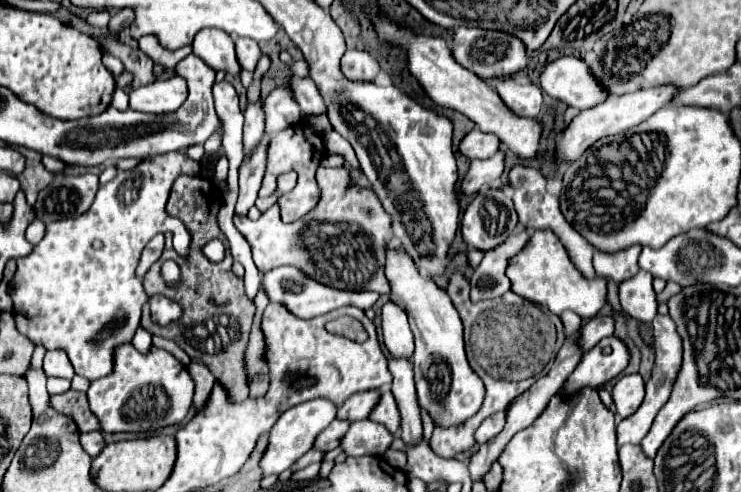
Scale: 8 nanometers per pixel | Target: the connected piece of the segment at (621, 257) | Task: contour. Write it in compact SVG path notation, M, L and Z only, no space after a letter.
M630 245L628 249L622 249L620 253L594 253L594 269L600 277L610 277L616 283L622 283L630 277L634 277L640 267L638 267L638 255L642 247L640 245Z

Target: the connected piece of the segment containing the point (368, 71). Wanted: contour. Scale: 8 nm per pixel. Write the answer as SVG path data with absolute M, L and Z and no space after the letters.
M346 51L340 69L350 81L374 81L380 67L366 51Z

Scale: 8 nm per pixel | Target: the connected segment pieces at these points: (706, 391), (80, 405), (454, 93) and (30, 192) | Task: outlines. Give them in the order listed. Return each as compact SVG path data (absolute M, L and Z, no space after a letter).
M676 295L676 297L672 297L672 299L668 301L670 315L672 315L672 319L676 321L678 333L680 333L680 337L682 337L682 341L684 341L684 363L682 363L680 375L678 375L678 379L676 379L676 383L674 383L670 401L660 409L660 413L656 415L654 423L652 423L650 433L648 433L648 435L644 437L644 441L642 441L642 449L644 449L644 453L646 453L650 459L654 459L656 451L658 451L660 445L668 439L668 433L672 433L672 429L676 427L676 421L680 421L680 417L684 417L684 413L690 413L690 411L694 411L698 405L708 403L708 401L712 401L712 399L720 399L720 389L712 389L712 385L704 385L704 381L700 381L700 373L696 373L696 361L692 361L692 337L690 337L690 333L688 333L688 321L682 317L684 313L680 313L680 305L684 307L684 303L680 303L680 295Z
M70 389L68 393L58 395L58 411L64 413L64 415L74 417L74 421L76 421L76 425L80 427L82 433L100 431L100 423L98 423L98 419L92 415L86 397L84 397L80 391Z
M374 21L376 23L376 33L382 41L394 41L394 47L402 45L402 49L408 53L408 69L410 73L420 81L420 85L426 89L428 97L442 105L460 111L468 119L472 119L480 131L488 131L498 135L498 139L506 145L506 149L516 155L518 159L532 161L540 153L540 137L542 137L542 123L538 119L524 119L512 113L504 101L498 97L498 93L476 73L464 69L456 59L452 57L452 51L448 49L444 39L436 37L422 37L414 35L408 29L400 29L392 21Z
M20 149L20 153L26 157L26 169L18 175L24 193L28 195L28 205L36 203L38 191L46 189L48 181L52 181L52 173L46 171L46 167L42 165L42 155L36 153L34 149Z

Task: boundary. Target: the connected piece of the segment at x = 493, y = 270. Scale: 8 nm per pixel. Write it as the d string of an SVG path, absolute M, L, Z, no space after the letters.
M522 229L518 235L508 237L502 245L498 245L494 251L488 251L480 263L480 267L470 277L470 299L482 301L492 299L498 295L504 295L510 289L510 281L506 277L508 261L524 249L528 243L530 231Z

